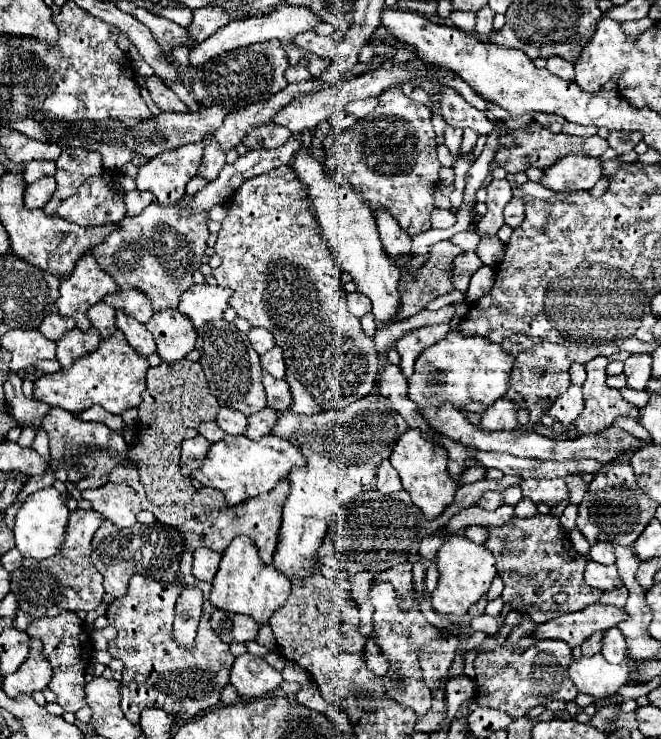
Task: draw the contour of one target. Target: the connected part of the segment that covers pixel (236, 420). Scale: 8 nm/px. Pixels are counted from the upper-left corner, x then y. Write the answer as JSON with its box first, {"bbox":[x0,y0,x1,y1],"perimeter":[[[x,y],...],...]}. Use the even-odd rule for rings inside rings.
{"bbox":[215,407,247,435],"perimeter":[[[227,407],[219,409],[215,421],[229,435],[243,435],[245,425],[247,425],[247,417],[241,411],[233,411],[233,409],[227,409]]]}

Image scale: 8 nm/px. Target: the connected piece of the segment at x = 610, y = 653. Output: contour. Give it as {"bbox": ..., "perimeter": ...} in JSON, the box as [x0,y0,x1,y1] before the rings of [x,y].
{"bbox":[601,627,625,663],"perimeter":[[[617,627],[607,629],[603,633],[603,649],[601,655],[609,661],[609,663],[625,663],[625,637],[621,635],[621,631]]]}

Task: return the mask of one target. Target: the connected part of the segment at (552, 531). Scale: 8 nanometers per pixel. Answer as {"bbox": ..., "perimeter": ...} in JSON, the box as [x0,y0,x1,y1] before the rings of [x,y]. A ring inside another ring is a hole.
{"bbox":[484,513,603,623],"perimeter":[[[537,513],[535,517],[529,517],[529,519],[513,517],[505,527],[485,525],[485,529],[489,537],[484,546],[495,553],[499,577],[505,583],[501,599],[511,609],[525,613],[535,623],[543,623],[557,617],[559,613],[577,611],[589,603],[599,601],[603,591],[593,589],[583,581],[589,553],[579,553],[573,547],[567,531],[563,529],[561,521],[553,513],[547,513],[547,515]],[[537,587],[541,587],[541,595],[535,595]],[[559,591],[565,591],[569,595],[567,603],[563,603],[561,607],[555,603],[551,605],[553,595]],[[515,597],[521,597],[521,599],[515,601]]]}

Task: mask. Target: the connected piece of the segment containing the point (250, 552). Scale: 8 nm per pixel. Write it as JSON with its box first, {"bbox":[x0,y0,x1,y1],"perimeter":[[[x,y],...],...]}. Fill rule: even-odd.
{"bbox":[209,537,291,625],"perimeter":[[[235,537],[231,545],[223,553],[221,567],[213,579],[213,591],[209,601],[217,609],[225,609],[231,613],[243,613],[257,621],[257,625],[267,625],[269,619],[281,605],[287,601],[291,593],[291,581],[285,579],[283,573],[277,573],[273,565],[261,565],[253,543],[247,537]]]}

